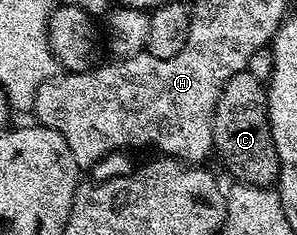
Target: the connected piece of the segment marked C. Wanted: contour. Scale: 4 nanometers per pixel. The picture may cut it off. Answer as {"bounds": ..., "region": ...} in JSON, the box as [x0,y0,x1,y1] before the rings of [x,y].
{"bounds":[211,72,279,190],"region":[[[238,72],[225,82],[221,98],[217,98],[215,120],[211,123],[211,143],[214,151],[219,152],[223,164],[243,184],[252,184],[255,190],[270,188],[279,179],[279,155],[273,146],[273,134],[267,117],[267,88],[264,81],[258,80],[250,72]]]}

